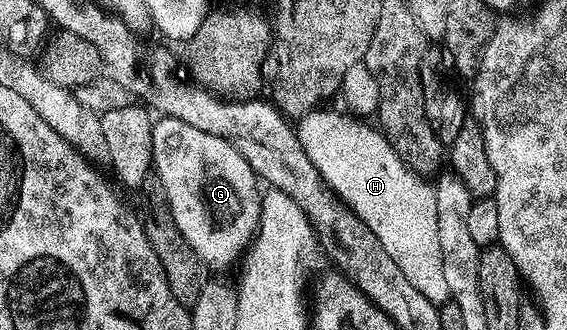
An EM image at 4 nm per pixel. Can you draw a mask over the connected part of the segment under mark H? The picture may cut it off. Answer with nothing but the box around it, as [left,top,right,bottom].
[297,107,449,303]

